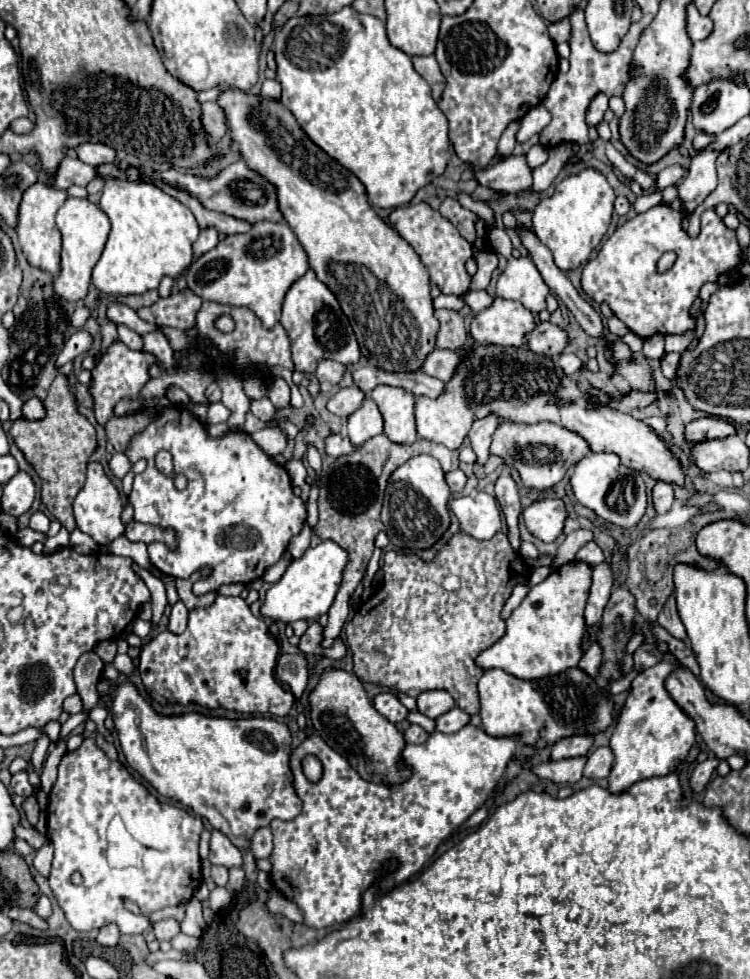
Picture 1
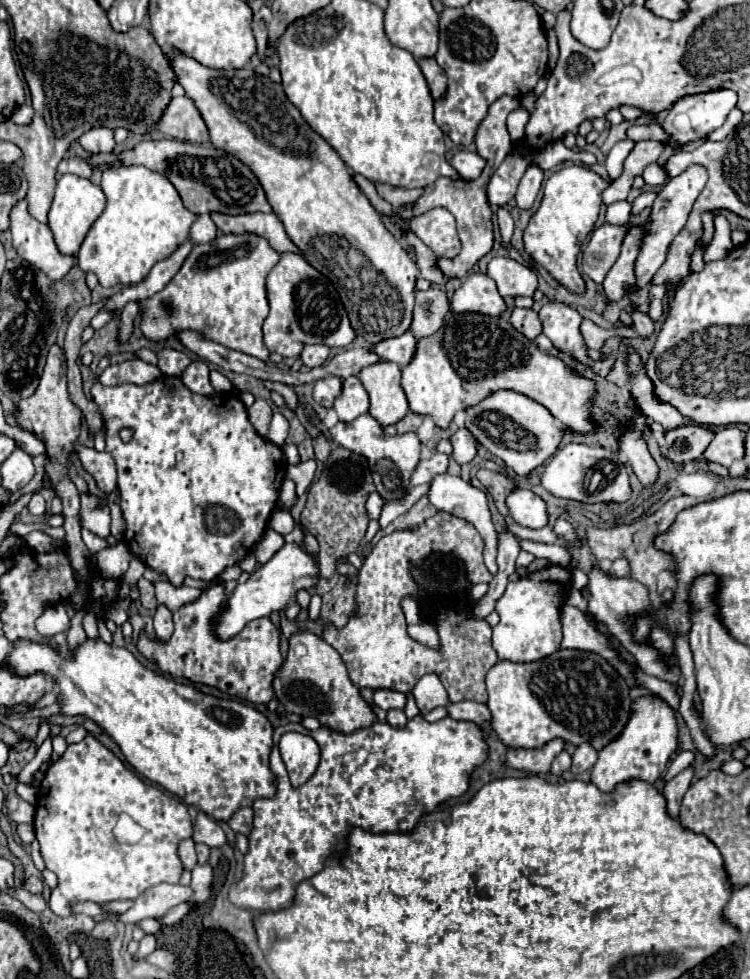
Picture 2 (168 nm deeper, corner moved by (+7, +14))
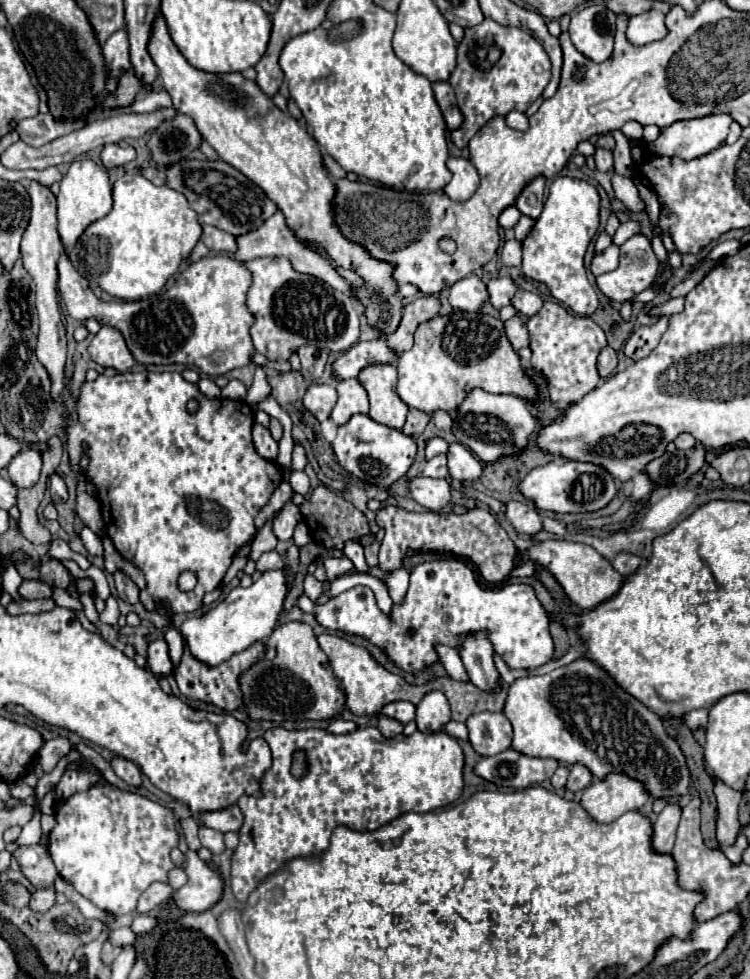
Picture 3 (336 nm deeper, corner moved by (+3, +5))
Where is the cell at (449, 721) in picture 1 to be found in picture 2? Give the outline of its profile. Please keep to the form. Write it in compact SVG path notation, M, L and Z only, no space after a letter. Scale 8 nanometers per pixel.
M461 700L461 702L451 702L447 706L447 714L453 720L473 720L477 726L481 726L483 720L491 718L491 712L485 704L479 702L471 702L471 700Z

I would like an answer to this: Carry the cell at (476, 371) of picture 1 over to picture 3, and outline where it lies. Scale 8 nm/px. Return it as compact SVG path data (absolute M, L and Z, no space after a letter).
M455 311L451 317L435 317L415 331L415 345L399 355L399 397L419 411L455 411L465 393L481 387L489 393L513 393L533 399L537 389L525 375L517 351L505 337L503 323L491 315Z

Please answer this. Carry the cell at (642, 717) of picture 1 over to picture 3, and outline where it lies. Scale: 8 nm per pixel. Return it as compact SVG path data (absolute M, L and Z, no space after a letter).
M611 773L605 781L595 779L581 797L583 809L597 823L611 823L627 811L641 809L647 801L643 785L621 773Z

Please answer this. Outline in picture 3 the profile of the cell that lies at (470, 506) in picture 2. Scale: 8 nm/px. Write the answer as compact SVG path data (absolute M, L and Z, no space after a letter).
M423 475L409 479L409 493L413 501L429 511L443 511L451 497L451 489L445 479L431 479Z

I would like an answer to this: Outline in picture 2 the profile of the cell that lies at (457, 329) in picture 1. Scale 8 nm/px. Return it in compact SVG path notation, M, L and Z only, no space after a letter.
M431 288L427 292L417 292L415 298L417 298L417 302L415 302L415 310L413 310L411 332L417 338L439 332L447 312L451 310L447 294L439 288Z

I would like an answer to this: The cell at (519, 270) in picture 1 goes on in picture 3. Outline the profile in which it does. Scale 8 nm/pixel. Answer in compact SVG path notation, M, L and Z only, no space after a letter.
M497 277L487 283L487 291L489 291L489 303L495 309L501 309L511 303L511 297L515 295L517 287L511 277Z

